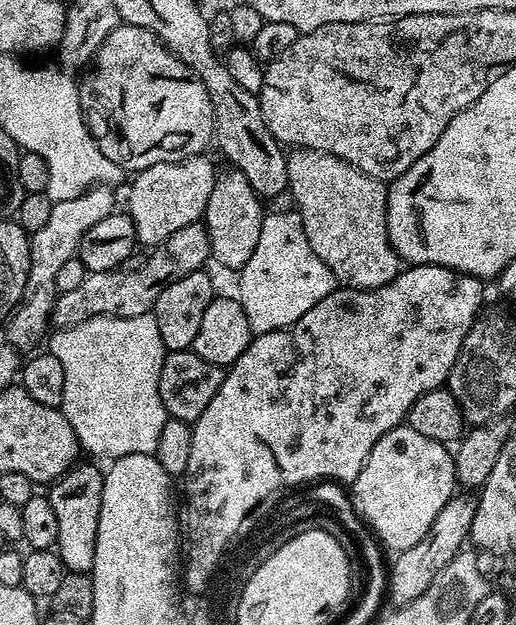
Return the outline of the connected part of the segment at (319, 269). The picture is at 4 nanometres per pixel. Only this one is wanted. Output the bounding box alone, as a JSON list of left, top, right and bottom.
[236,211,336,335]

